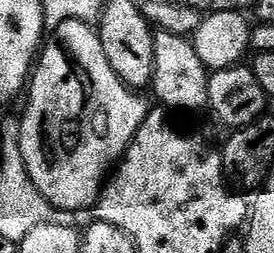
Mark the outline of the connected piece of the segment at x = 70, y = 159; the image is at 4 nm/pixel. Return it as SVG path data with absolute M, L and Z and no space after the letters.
M67 21L51 30L34 66L26 89L27 97L28 106L18 124L18 140L20 160L26 163L34 187L42 191L45 202L55 209L91 210L100 199L100 190L104 188L110 170L123 157L148 118L150 105L140 98L143 96L139 92L129 89L118 75L114 75L114 67L110 67L110 59L106 59L106 51L102 51L100 34L87 21Z

